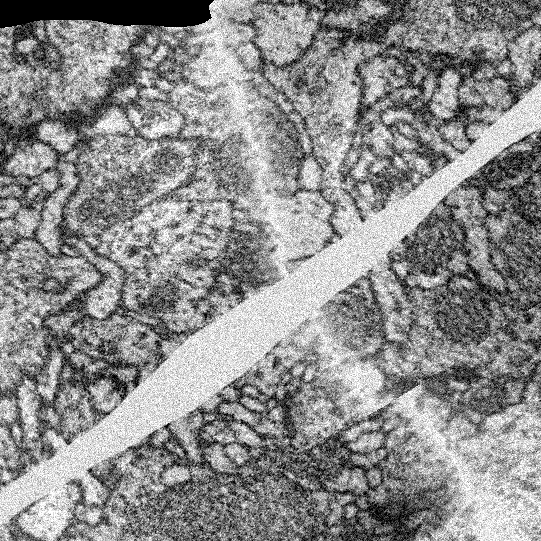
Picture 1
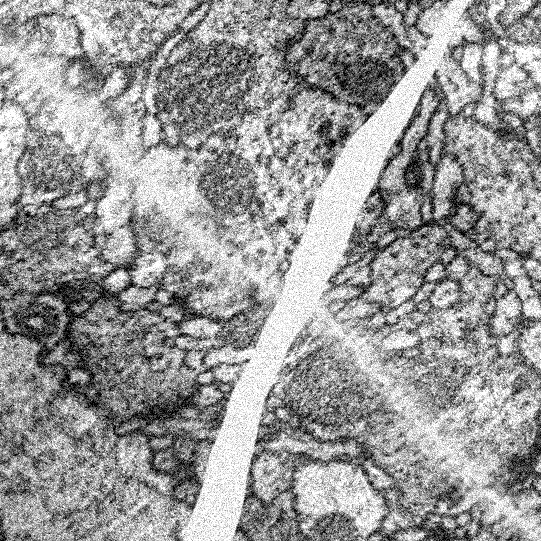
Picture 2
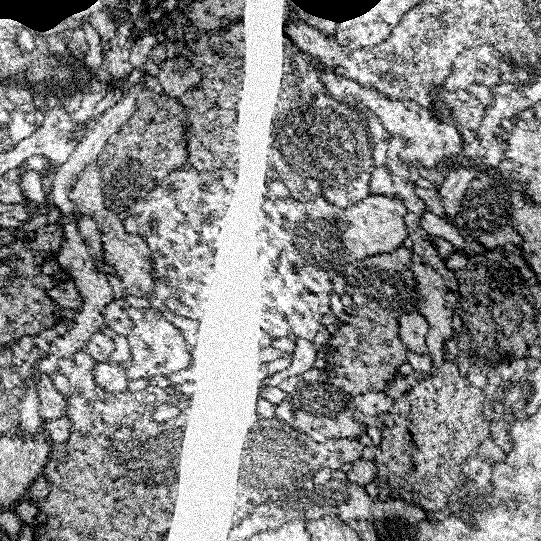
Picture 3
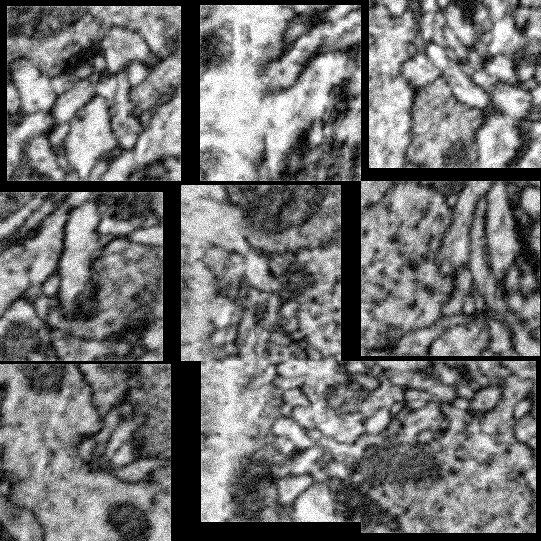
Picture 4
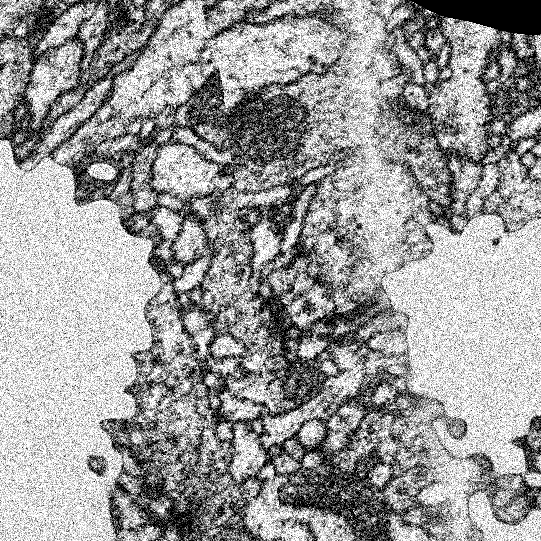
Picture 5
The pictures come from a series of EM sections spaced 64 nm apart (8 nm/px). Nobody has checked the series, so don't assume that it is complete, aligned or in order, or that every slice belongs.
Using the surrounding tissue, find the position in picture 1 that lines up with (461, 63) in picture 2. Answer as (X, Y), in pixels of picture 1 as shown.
(19, 197)

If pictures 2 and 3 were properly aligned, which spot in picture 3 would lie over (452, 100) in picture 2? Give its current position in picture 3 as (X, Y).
(67, 199)

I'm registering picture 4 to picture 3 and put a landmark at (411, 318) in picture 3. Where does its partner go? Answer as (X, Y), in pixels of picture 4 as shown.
(222, 307)

